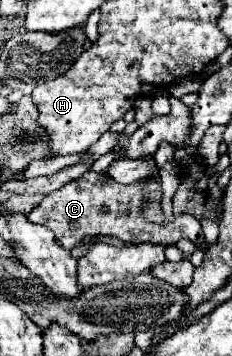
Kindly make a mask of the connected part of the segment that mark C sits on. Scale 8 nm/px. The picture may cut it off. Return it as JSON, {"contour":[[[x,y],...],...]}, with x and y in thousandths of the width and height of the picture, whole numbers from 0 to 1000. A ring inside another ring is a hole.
{"contour":[[[371,480],[371,492],[353,492],[353,503],[319,503],[319,514],[284,514],[284,525],[198,548],[181,559],[181,570],[164,581],[147,581],[121,598],[121,615],[138,626],[172,626],[190,638],[207,638],[233,666],[250,671],[250,683],[267,683],[267,694],[310,699],[336,683],[353,683],[379,666],[466,666],[517,683],[716,683],[716,688],[750,688],[776,666],[828,671],[853,694],[879,688],[879,654],[862,638],[862,621],[819,604],[750,604],[741,621],[716,621],[707,632],[672,632],[647,626],[621,604],[629,587],[629,565],[621,565],[621,520],[647,503],[612,503],[595,514],[569,520],[526,520],[526,514],[491,514],[491,503],[474,503],[466,486],[405,486],[405,480]]]}

